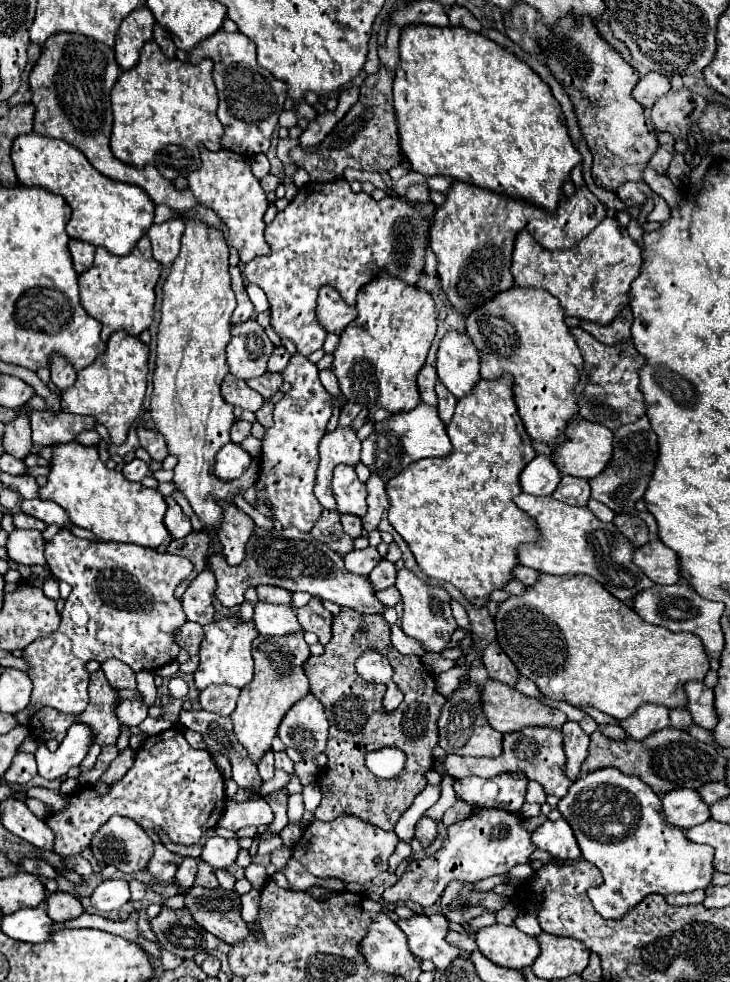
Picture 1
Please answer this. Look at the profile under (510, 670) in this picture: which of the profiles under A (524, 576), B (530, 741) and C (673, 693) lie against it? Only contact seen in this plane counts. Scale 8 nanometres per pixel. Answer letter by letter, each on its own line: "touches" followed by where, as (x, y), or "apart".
A: apart
B: apart
C: touches (507, 656)

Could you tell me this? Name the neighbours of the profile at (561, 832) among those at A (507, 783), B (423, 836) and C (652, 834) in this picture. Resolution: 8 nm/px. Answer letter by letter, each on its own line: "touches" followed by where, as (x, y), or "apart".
A: apart
B: apart
C: touches (573, 835)

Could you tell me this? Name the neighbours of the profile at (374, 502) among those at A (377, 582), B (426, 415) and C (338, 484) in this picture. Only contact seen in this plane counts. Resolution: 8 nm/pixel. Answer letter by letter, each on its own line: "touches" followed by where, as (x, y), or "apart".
A: apart
B: touches (379, 476)
C: touches (366, 500)

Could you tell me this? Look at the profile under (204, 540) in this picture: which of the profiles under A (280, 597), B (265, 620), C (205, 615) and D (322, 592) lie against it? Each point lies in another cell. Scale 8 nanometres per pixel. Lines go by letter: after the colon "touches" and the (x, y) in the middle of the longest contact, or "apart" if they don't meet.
A: apart
B: apart
C: touches (190, 583)
D: touches (205, 560)

